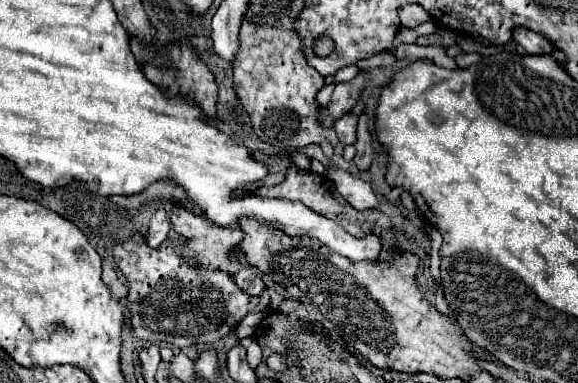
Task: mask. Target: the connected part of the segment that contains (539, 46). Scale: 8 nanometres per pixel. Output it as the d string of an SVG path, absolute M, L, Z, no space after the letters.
M514 28L514 30L512 30L512 38L514 38L520 46L524 46L524 50L526 50L528 54L550 54L550 52L554 50L544 36L536 34L536 32L528 30L528 28Z

